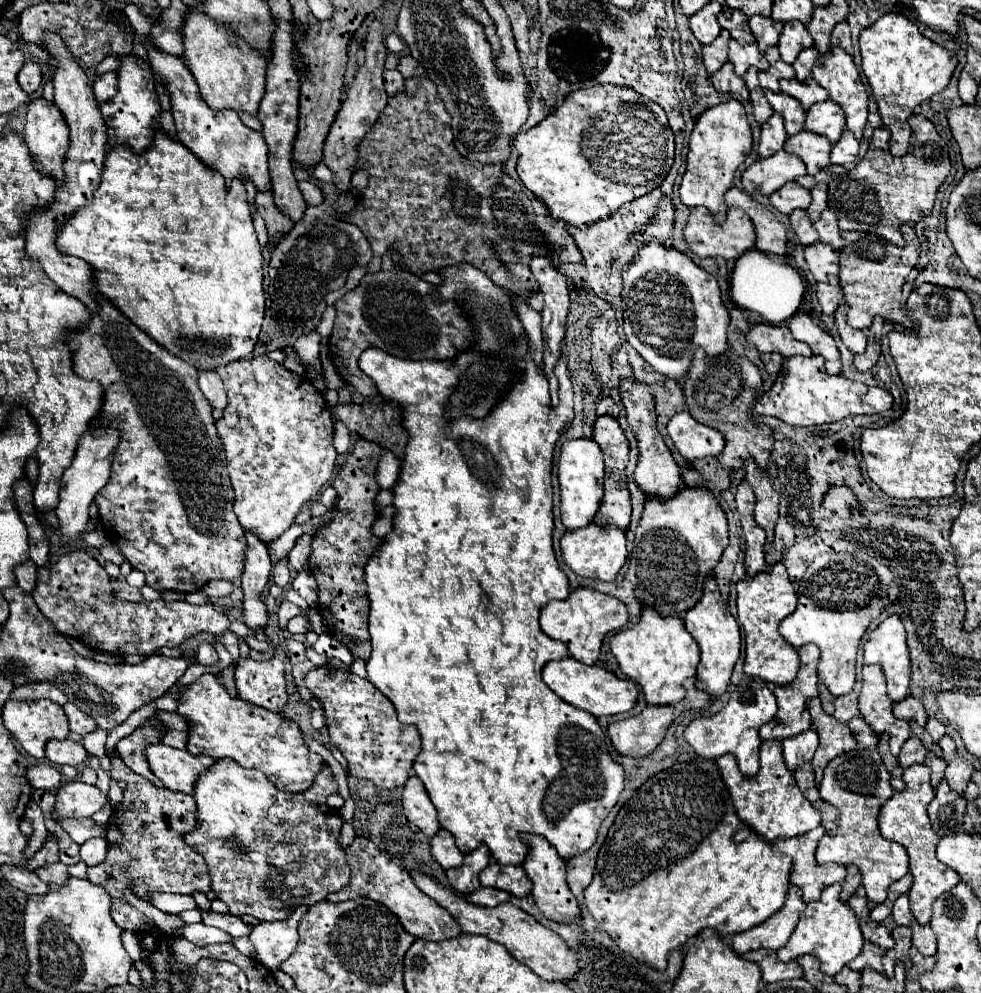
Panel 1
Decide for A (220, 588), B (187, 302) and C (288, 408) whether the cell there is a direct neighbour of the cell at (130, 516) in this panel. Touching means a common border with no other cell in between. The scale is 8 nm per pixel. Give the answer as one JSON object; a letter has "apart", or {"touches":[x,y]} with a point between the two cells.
{"A":{"touches":[218,579]},"B":{"touches":[145,332]},"C":{"touches":[229,477]}}

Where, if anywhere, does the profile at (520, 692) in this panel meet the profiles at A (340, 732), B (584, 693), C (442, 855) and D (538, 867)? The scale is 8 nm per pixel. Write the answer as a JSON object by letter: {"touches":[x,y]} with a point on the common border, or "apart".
{"A":{"touches":[399,720]},"B":{"touches":[557,694]},"C":{"touches":[453,840]},"D":{"touches":[543,838]}}

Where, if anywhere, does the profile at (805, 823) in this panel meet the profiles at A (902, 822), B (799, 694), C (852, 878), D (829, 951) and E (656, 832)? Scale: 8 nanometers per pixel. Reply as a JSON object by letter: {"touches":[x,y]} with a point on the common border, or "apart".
{"A":"apart","B":{"touches":[771,740]},"C":"apart","D":"apart","E":{"touches":[735,807]}}

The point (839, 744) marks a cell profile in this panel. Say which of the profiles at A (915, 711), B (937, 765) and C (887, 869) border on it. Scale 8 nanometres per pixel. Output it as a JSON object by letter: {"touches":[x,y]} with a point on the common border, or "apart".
{"A":"apart","B":"apart","C":{"touches":[834,758]}}

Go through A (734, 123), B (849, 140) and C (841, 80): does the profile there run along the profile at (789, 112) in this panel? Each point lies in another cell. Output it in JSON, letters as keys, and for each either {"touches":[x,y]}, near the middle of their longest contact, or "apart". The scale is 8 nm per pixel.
{"A":"apart","B":"apart","C":"apart"}

